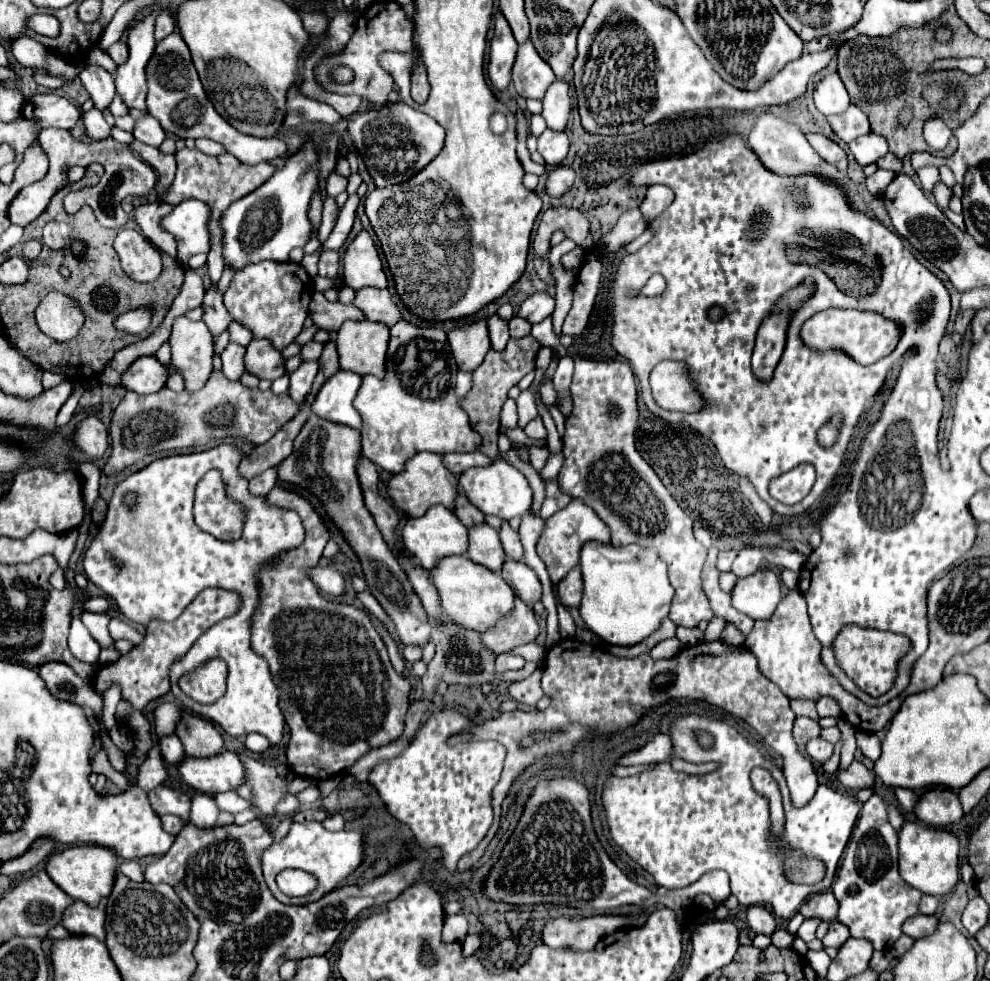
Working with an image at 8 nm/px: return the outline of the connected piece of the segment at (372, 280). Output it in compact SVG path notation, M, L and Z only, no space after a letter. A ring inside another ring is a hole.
M362 230L352 240L352 244L346 248L342 262L344 262L342 276L344 276L346 286L350 286L354 290L364 288L364 286L374 286L374 288L388 286L378 250L374 246L372 236L366 230Z

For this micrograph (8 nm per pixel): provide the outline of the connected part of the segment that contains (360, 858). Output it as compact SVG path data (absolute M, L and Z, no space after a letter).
M292 822L288 834L280 842L274 842L270 848L266 848L262 854L264 880L270 892L278 898L278 886L274 878L280 870L298 868L318 878L318 888L314 892L316 898L330 894L332 890L340 888L348 880L348 876L354 874L356 868L364 862L364 836L366 834L362 830L330 832L320 822Z

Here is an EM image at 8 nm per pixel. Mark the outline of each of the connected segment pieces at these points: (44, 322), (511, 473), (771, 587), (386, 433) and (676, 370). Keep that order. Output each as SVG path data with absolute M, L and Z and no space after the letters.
M50 292L36 308L36 322L46 336L54 340L70 340L82 328L84 314L76 300L62 292Z
M494 460L488 466L470 468L470 470L460 474L458 482L460 482L462 494L466 494L466 498L480 512L494 514L494 516L498 516L502 520L510 520L514 516L522 516L532 506L532 488L530 488L526 476L516 466L512 466L506 460Z
M770 570L740 578L732 588L732 606L752 620L768 620L780 600L780 578Z
M396 322L390 328L390 344L386 354L386 376L382 380L374 376L362 376L360 390L354 398L354 408L362 418L362 454L386 472L400 472L404 462L416 452L447 454L452 452L474 452L478 450L478 436L470 432L466 412L458 408L454 394L458 366L450 352L446 334L442 328L416 328L408 322Z
M660 362L650 374L650 386L658 406L666 410L700 412L706 404L684 362Z

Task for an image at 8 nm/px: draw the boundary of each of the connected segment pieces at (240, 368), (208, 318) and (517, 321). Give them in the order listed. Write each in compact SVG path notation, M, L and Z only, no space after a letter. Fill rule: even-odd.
M230 342L221 355L222 371L229 380L240 379L244 373L244 354L246 348Z
M208 290L204 294L204 302L202 302L202 308L204 308L204 316L202 316L202 322L210 328L210 332L216 336L220 336L226 326L232 322L230 320L230 314L226 312L224 304L222 304L222 296L216 292L216 290Z
M514 316L512 320L510 320L510 336L512 338L522 338L522 336L526 336L526 334L530 334L530 322L526 322L526 320L522 320L520 316Z

